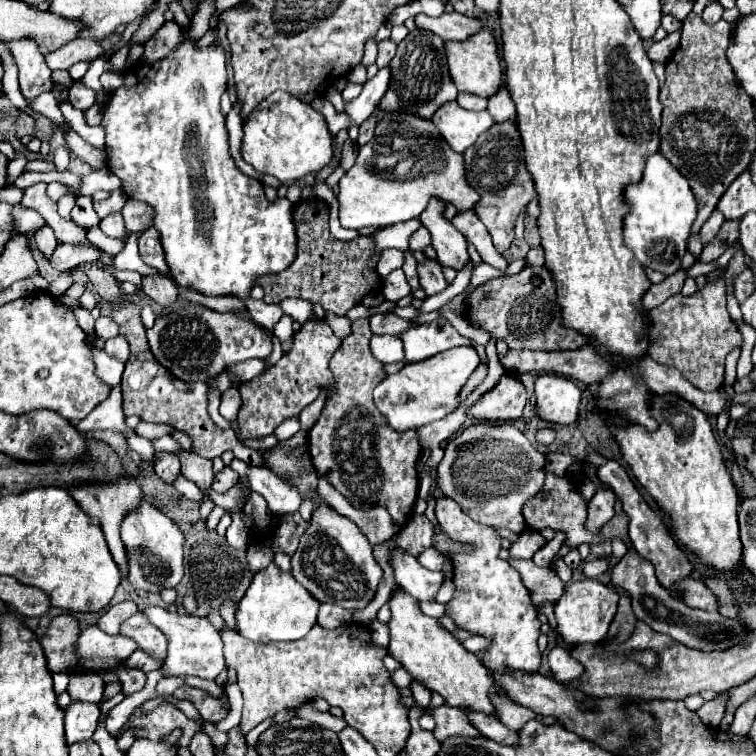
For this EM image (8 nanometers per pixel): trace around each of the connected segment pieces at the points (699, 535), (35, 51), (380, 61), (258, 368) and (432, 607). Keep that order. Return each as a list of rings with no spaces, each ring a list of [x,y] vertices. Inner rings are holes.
[[[669,392],[665,396],[655,396],[651,402],[651,416],[659,424],[655,432],[647,432],[645,426],[635,422],[615,424],[615,440],[623,458],[659,506],[669,512],[679,540],[691,552],[699,554],[705,564],[721,572],[733,570],[741,560],[737,524],[739,498],[705,412],[679,394]]]
[[[25,36],[19,40],[5,40],[1,44],[5,44],[15,58],[15,64],[19,68],[21,92],[27,102],[39,96],[41,92],[51,90],[51,70],[47,68],[43,54],[39,52],[39,46],[33,38]]]
[[[381,40],[379,42],[379,54],[377,54],[377,68],[383,68],[383,66],[387,66],[389,62],[391,62],[391,56],[393,56],[393,52],[397,50],[397,46],[391,42],[391,40]]]
[[[249,360],[249,362],[241,362],[241,364],[235,364],[235,366],[229,366],[227,370],[233,374],[235,386],[239,386],[241,382],[245,382],[249,378],[255,378],[255,374],[261,374],[265,368],[267,368],[265,360]]]
[[[418,601],[418,602],[421,611],[429,617],[440,618],[445,615],[446,604],[427,601]]]

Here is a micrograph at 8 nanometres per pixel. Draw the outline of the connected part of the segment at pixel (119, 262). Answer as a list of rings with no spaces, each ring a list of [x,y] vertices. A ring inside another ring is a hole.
[[[141,232],[131,233],[122,252],[113,257],[113,266],[101,265],[101,267],[109,272],[113,268],[117,268],[117,270],[136,271],[142,276],[160,275],[157,270],[147,266],[141,260],[138,251],[138,238],[140,235]]]

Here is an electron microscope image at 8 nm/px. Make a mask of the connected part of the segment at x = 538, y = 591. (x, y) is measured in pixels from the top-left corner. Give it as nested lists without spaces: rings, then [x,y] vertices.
[[[509,560],[509,564],[521,574],[523,584],[531,592],[535,608],[539,608],[539,604],[545,600],[555,604],[563,594],[563,582],[555,572],[551,572],[551,568],[539,568],[531,560]]]

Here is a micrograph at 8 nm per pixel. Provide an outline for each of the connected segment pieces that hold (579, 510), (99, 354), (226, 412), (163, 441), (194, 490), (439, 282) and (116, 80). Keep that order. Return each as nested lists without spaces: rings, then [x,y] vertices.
[[[545,472],[545,486],[541,492],[537,492],[531,500],[525,502],[523,506],[523,518],[529,530],[543,530],[543,528],[551,528],[555,534],[563,532],[565,540],[563,546],[567,546],[569,550],[577,550],[581,544],[601,544],[601,542],[611,542],[613,538],[621,538],[625,542],[625,546],[633,546],[631,540],[627,538],[627,526],[629,526],[629,516],[625,512],[617,512],[607,524],[601,526],[599,532],[591,532],[585,526],[587,520],[587,500],[581,496],[579,484],[569,476],[555,476],[551,472]]]
[[[93,342],[87,344],[91,350],[91,358],[95,362],[95,370],[97,370],[97,378],[107,382],[111,388],[119,386],[121,382],[121,372],[123,372],[123,362],[105,354],[101,348],[97,348]]]
[[[232,387],[221,394],[219,412],[224,417],[224,419],[230,421],[232,424],[232,429],[235,431],[238,439],[240,439],[238,432],[238,411],[240,405],[241,397],[237,388]]]
[[[173,436],[157,438],[157,440],[153,440],[153,446],[155,446],[155,450],[175,450],[175,452],[181,450],[181,444]]]
[[[183,474],[177,476],[177,480],[173,482],[173,486],[177,488],[177,492],[179,492],[183,498],[189,498],[189,500],[201,500],[201,498],[203,498],[203,494],[201,494],[201,490],[195,486],[195,482],[187,480]]]
[[[425,258],[423,262],[417,264],[417,270],[419,270],[419,284],[427,296],[439,294],[449,286],[449,282],[445,280],[445,276],[441,272],[441,264],[437,260]]]
[[[106,71],[100,77],[100,82],[106,91],[111,92],[124,84],[123,72]]]

